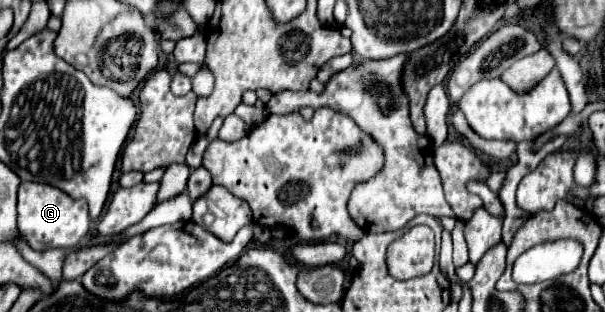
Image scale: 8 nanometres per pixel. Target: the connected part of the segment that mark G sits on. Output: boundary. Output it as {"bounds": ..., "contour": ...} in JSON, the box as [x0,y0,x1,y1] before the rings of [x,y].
{"bounds":[17,183,89,251],"contour":[[[21,183],[19,185],[19,201],[17,201],[17,227],[23,233],[25,241],[37,251],[45,251],[51,247],[77,247],[81,239],[89,231],[89,211],[87,201],[67,197],[67,193],[55,189],[53,185],[35,185]]]}

